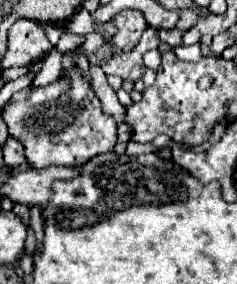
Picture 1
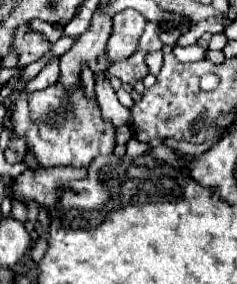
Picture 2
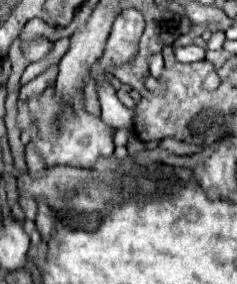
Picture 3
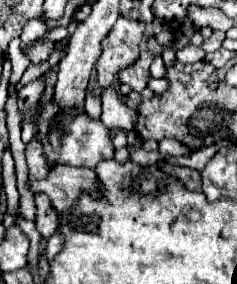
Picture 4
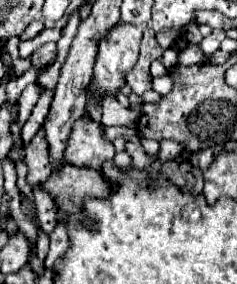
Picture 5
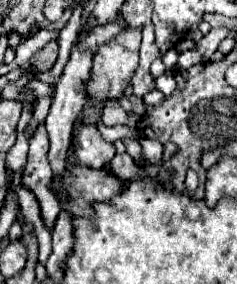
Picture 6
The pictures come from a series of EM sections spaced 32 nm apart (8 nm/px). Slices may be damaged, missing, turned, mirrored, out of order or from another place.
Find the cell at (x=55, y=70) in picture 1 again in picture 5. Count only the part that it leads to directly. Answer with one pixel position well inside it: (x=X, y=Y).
(x=28, y=99)

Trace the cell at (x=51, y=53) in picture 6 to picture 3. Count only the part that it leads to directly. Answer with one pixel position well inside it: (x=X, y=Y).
(x=38, y=48)

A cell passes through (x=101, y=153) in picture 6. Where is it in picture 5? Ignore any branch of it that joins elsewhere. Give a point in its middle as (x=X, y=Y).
(x=87, y=148)

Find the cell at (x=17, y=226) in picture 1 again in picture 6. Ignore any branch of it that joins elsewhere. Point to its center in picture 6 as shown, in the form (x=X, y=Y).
(x=12, y=262)

